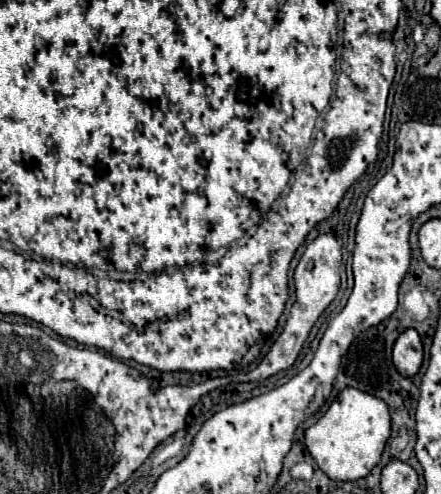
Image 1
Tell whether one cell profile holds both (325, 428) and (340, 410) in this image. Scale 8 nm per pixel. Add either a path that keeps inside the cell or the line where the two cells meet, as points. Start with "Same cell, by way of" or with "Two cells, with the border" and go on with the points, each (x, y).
Same cell, by way of (331, 419)

